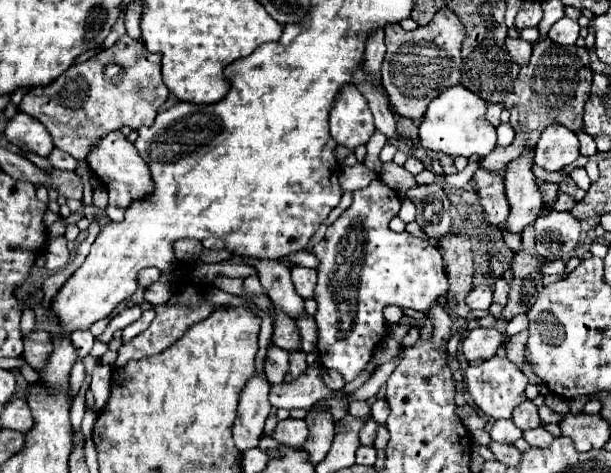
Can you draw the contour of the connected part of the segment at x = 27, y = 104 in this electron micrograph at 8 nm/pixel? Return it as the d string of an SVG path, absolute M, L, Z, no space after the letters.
M124 35L100 55L72 65L52 87L30 89L20 103L20 111L38 119L58 149L84 161L110 131L126 125L130 129L152 125L168 95L170 91L160 75L160 55L146 51L142 41Z

